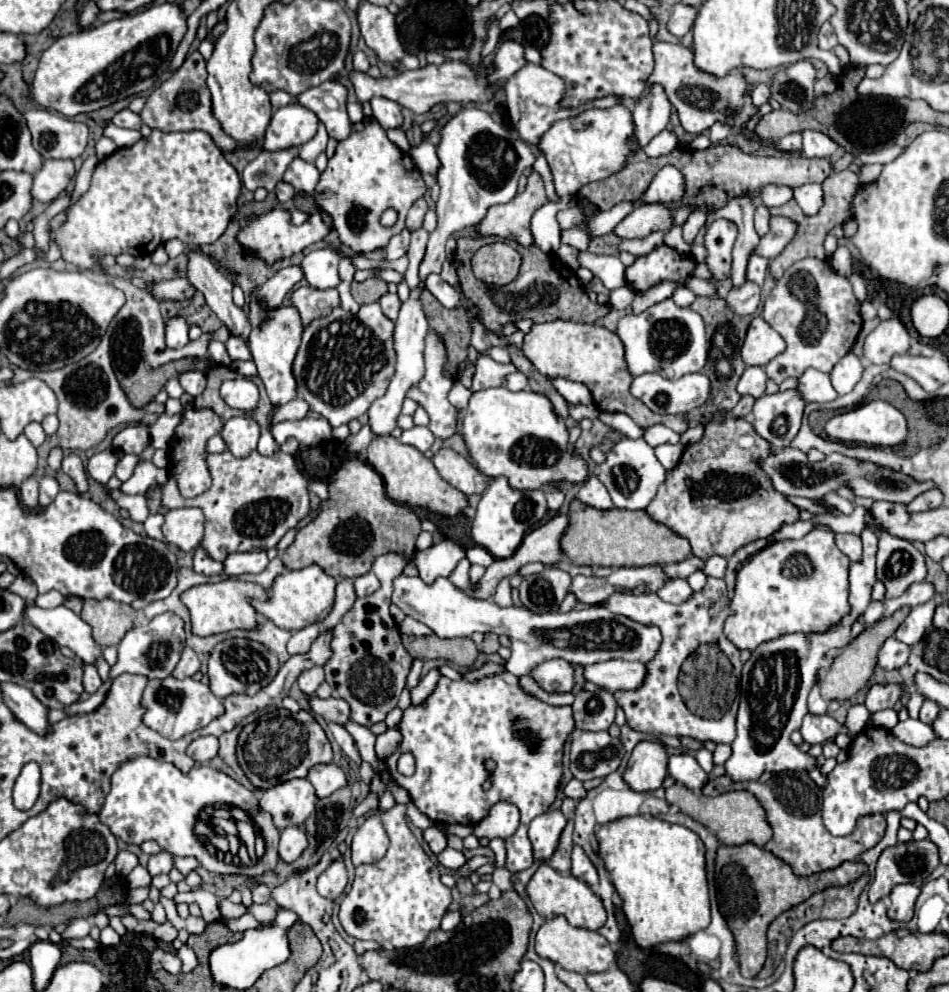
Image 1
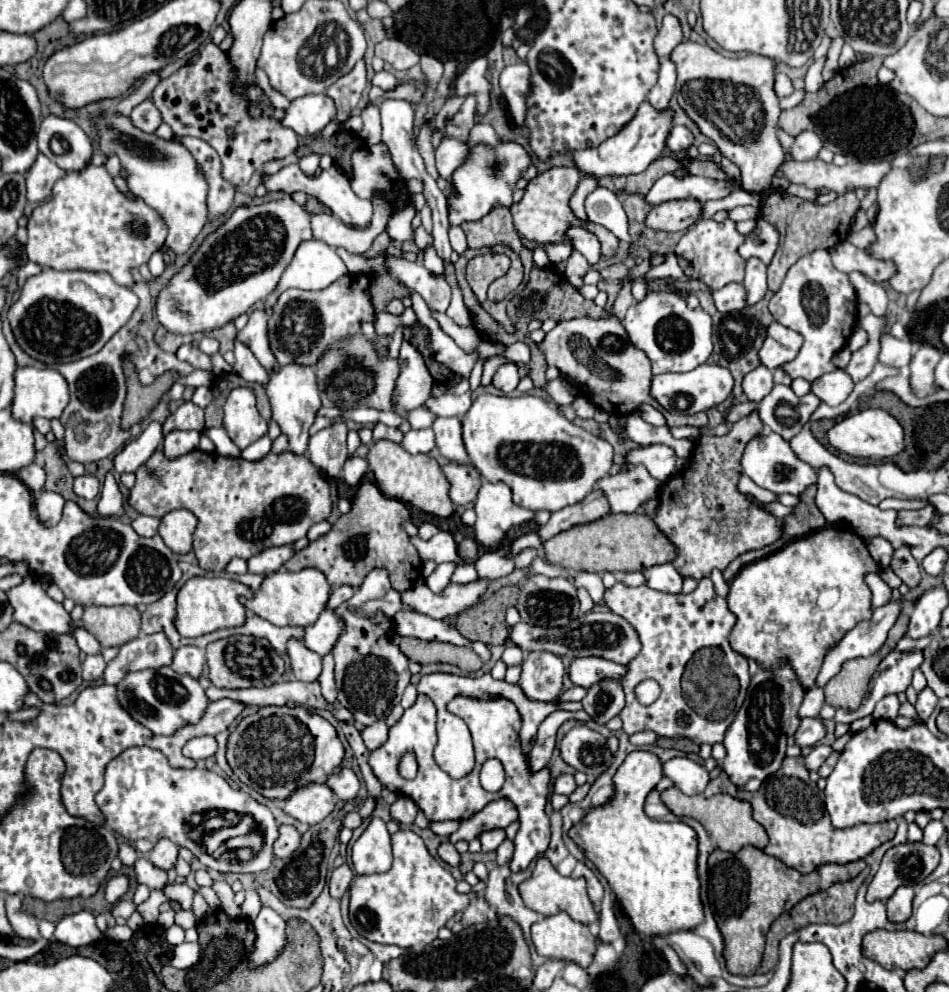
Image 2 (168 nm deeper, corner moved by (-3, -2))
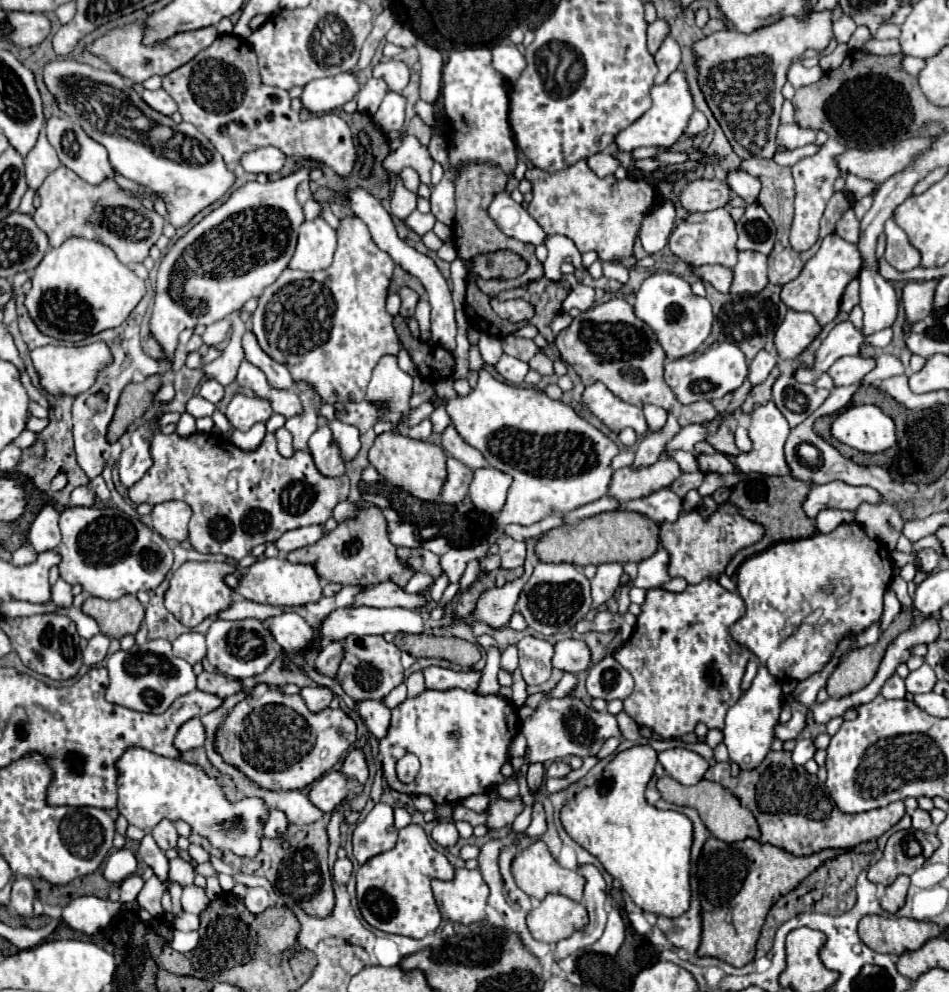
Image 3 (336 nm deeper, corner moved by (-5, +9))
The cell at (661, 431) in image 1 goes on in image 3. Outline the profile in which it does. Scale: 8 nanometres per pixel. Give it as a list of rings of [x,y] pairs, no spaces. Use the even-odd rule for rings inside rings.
[[[604,383],[588,385],[582,393],[582,401],[590,409],[590,413],[596,415],[612,433],[620,433],[626,427],[632,427],[638,435],[648,433],[642,409],[612,395],[612,391]]]

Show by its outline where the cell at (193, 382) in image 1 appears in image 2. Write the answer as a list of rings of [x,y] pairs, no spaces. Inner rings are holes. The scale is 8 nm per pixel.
[[[198,386],[198,388],[194,390],[192,402],[194,402],[196,406],[206,408],[206,406],[210,404],[210,400],[212,400],[212,392],[210,392],[210,388],[208,388],[208,386]]]

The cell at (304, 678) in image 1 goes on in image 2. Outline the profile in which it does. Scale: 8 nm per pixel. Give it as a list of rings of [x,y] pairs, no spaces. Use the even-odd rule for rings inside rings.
[[[290,640],[288,642],[288,658],[292,672],[302,682],[316,682],[322,672],[322,658],[308,650],[302,640]]]

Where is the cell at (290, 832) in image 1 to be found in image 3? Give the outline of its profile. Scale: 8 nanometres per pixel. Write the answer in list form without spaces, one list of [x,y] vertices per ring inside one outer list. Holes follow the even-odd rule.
[[[270,809],[268,819],[262,825],[262,831],[264,831],[266,837],[278,837],[286,831],[286,827],[288,827],[288,821],[286,821],[284,813],[278,811],[278,809]]]

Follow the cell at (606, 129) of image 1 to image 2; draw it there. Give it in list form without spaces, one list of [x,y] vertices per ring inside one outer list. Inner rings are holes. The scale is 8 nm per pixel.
[[[642,102],[634,118],[612,138],[604,140],[596,148],[588,150],[568,150],[568,156],[574,160],[574,166],[580,170],[580,174],[592,176],[592,178],[602,178],[602,176],[630,176],[630,174],[640,174],[644,172],[652,160],[660,158],[666,136],[672,124],[672,112],[656,112],[648,102]]]

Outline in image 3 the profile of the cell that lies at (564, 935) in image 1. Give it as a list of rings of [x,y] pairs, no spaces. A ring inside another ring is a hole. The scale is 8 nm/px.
[[[546,895],[536,909],[526,917],[528,929],[534,939],[546,943],[558,943],[574,929],[586,925],[588,911],[582,903],[576,903],[564,895]]]

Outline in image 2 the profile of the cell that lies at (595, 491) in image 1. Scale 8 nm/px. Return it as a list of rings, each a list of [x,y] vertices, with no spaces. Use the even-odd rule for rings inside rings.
[[[632,468],[632,470],[636,470],[636,480],[634,474],[628,472],[616,476],[604,476],[598,480],[596,486],[598,490],[604,492],[610,512],[632,514],[644,500],[658,496],[662,484],[658,480],[652,480],[646,468]]]

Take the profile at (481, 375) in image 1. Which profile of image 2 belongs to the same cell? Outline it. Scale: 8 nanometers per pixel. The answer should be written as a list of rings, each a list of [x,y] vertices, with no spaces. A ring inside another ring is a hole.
[[[502,364],[492,378],[492,386],[502,390],[504,394],[512,392],[518,386],[518,382],[520,382],[520,372],[516,364]]]

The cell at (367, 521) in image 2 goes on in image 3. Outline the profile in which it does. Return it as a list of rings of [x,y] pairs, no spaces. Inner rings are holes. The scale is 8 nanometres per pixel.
[[[378,507],[372,509],[364,509],[358,513],[358,517],[350,519],[350,521],[342,521],[334,531],[326,533],[326,537],[322,537],[322,541],[318,541],[318,545],[308,545],[302,549],[294,549],[288,553],[288,561],[290,563],[308,563],[316,569],[318,577],[330,583],[340,583],[340,585],[376,585],[382,581],[396,581],[398,587],[404,587],[408,583],[408,579],[412,577],[412,569],[406,569],[400,561],[398,555],[394,553],[394,545],[388,541],[388,533],[386,533],[386,519],[382,515],[382,511]]]

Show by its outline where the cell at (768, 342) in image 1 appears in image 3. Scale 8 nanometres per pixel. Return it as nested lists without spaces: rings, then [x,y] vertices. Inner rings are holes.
[[[790,309],[774,339],[780,359],[796,359],[818,337],[820,331],[822,327],[812,313],[800,313]]]

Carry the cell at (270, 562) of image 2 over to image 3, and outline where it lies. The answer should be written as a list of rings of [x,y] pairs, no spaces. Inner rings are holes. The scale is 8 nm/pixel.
[[[310,525],[310,527],[302,527],[302,529],[294,529],[290,533],[284,533],[276,541],[276,545],[282,553],[290,553],[294,549],[300,549],[300,547],[306,547],[306,545],[320,541],[324,535],[326,535],[324,525]]]

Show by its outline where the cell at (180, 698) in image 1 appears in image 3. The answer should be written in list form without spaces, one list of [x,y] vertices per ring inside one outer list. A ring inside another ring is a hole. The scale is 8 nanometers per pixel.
[[[162,639],[134,645],[128,651],[120,649],[108,657],[106,667],[110,675],[110,683],[106,687],[106,701],[134,711],[164,713],[176,697],[196,689],[196,675],[192,671],[192,665],[180,657],[174,657],[170,641]]]

